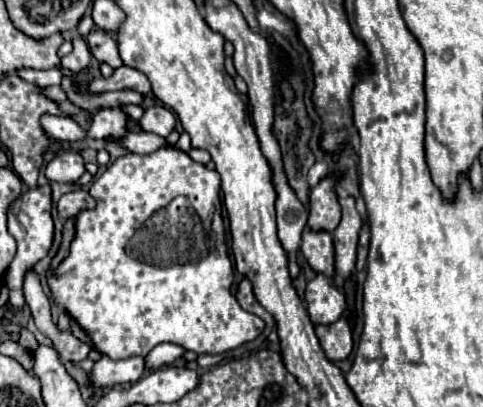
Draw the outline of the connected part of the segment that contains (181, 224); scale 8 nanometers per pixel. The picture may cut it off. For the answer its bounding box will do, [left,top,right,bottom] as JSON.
[47,145,265,361]

